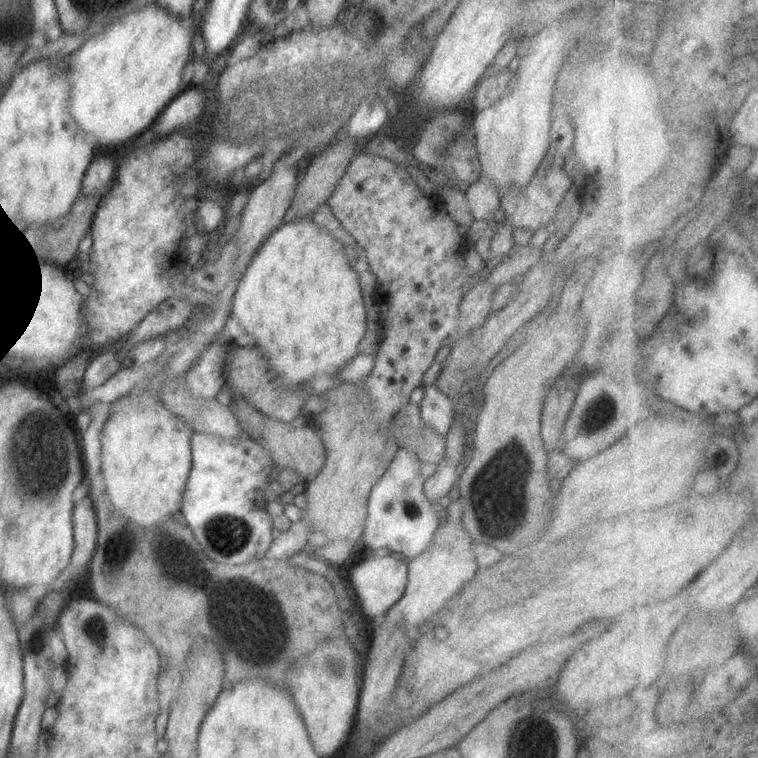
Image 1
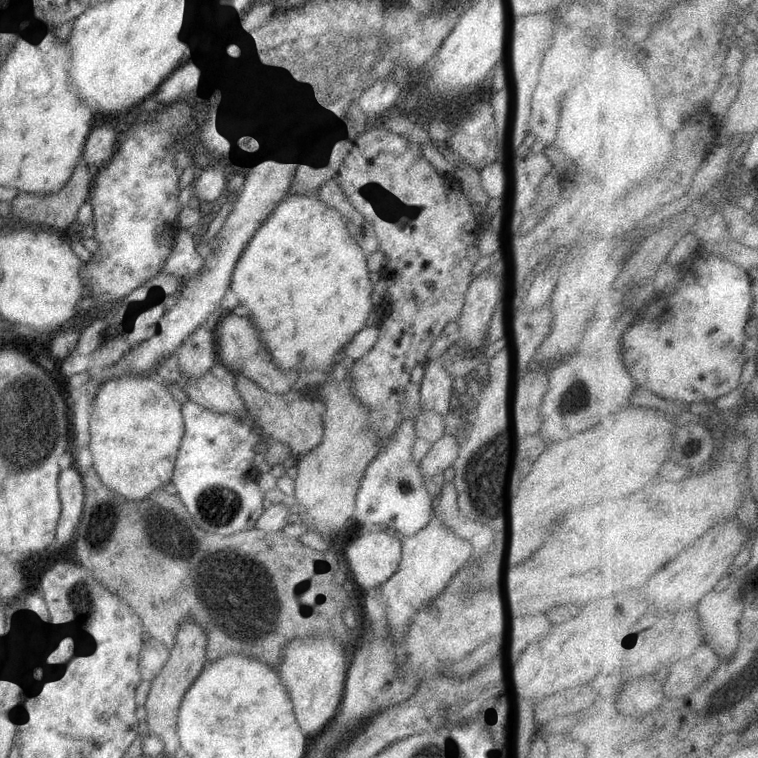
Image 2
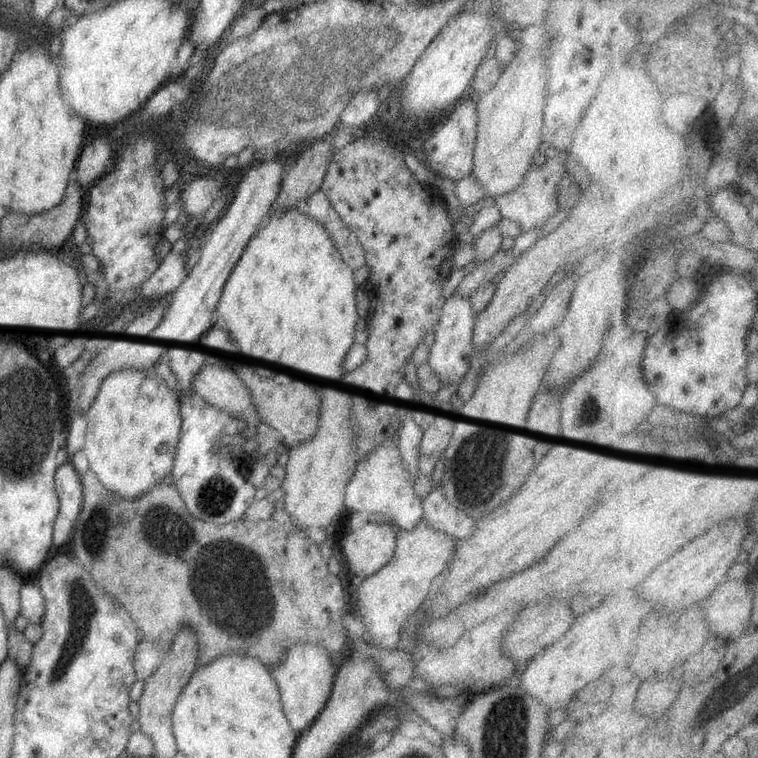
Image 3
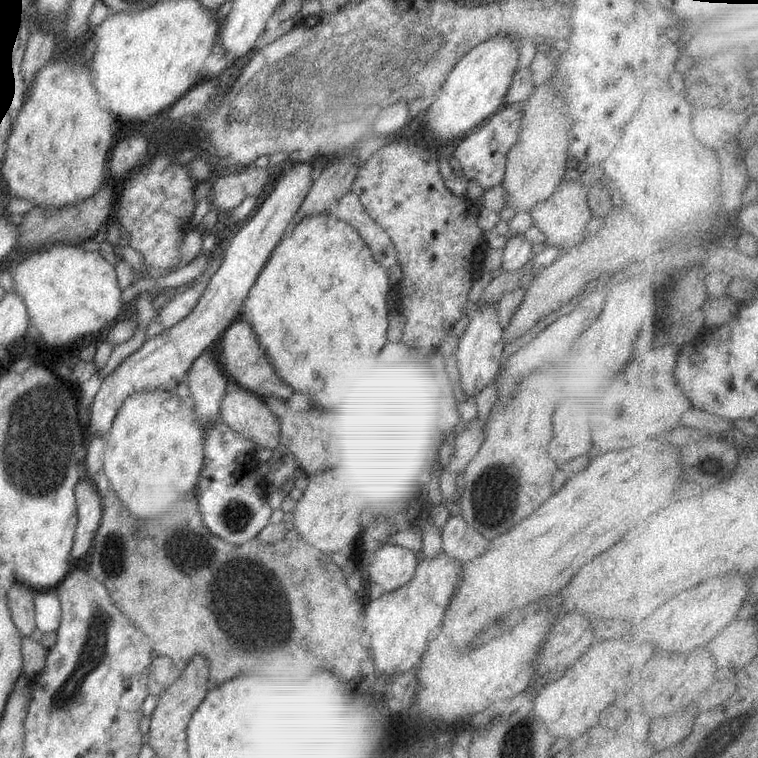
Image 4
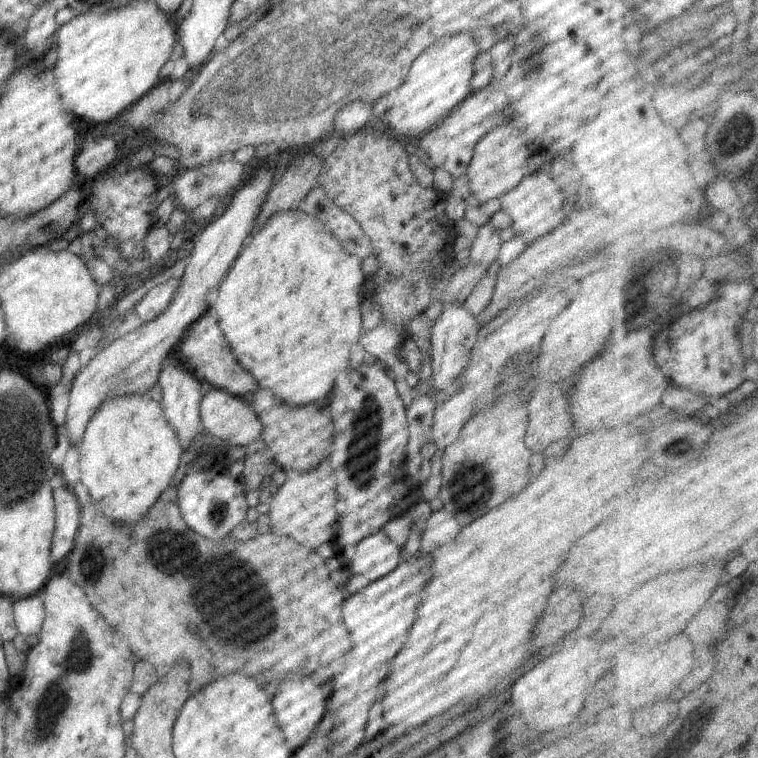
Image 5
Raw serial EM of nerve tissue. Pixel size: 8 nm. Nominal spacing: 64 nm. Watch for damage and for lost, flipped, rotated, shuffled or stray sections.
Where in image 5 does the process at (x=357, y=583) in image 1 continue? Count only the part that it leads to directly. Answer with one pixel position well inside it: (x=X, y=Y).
(x=376, y=556)

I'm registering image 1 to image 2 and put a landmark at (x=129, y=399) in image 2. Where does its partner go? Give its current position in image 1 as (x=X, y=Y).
(x=136, y=433)

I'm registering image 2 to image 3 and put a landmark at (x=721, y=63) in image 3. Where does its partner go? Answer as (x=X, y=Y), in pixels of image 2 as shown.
(x=717, y=60)

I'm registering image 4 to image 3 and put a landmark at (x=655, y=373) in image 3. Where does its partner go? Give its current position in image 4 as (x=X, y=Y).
(x=684, y=380)

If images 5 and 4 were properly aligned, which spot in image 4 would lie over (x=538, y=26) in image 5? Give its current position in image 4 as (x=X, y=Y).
(x=574, y=42)

